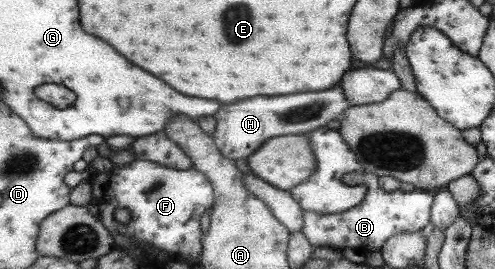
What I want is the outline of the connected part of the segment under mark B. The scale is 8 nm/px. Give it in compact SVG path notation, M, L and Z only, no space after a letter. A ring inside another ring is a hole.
M351 172L345 176L347 185L366 185L366 198L357 207L339 214L320 214L319 212L304 212L302 233L316 247L331 247L332 249L355 248L359 251L380 250L386 240L399 233L421 231L430 224L434 196L429 191L401 189L387 192L375 173Z

